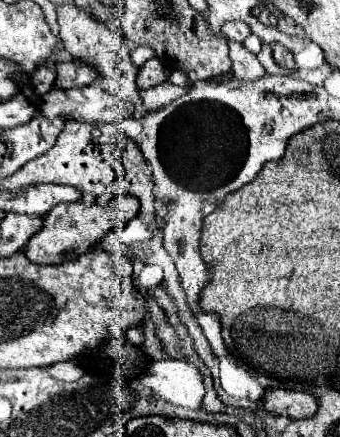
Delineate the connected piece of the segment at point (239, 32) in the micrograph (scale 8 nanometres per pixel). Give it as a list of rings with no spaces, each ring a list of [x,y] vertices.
[[[229,21],[221,27],[221,33],[229,39],[229,41],[235,41],[235,43],[243,43],[243,39],[251,33],[249,27],[241,21]]]

